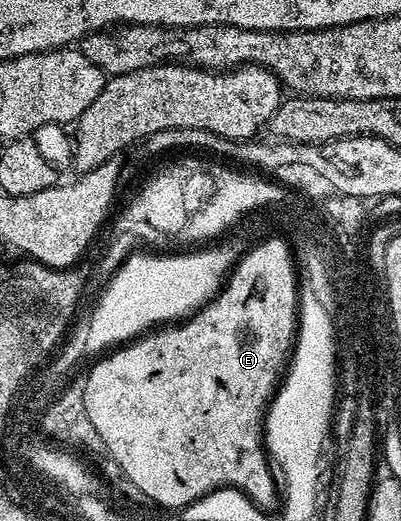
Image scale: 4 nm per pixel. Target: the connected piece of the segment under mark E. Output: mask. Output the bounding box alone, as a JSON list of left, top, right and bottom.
[84,239,300,505]

